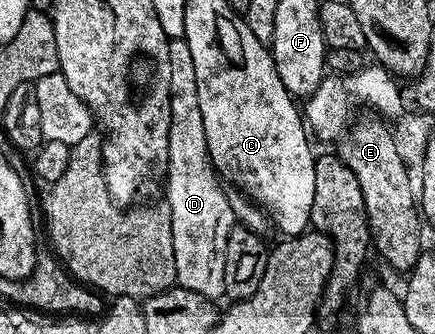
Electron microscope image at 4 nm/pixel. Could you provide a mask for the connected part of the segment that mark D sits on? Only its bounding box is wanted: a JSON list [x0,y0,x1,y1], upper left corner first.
[163,39,235,299]

